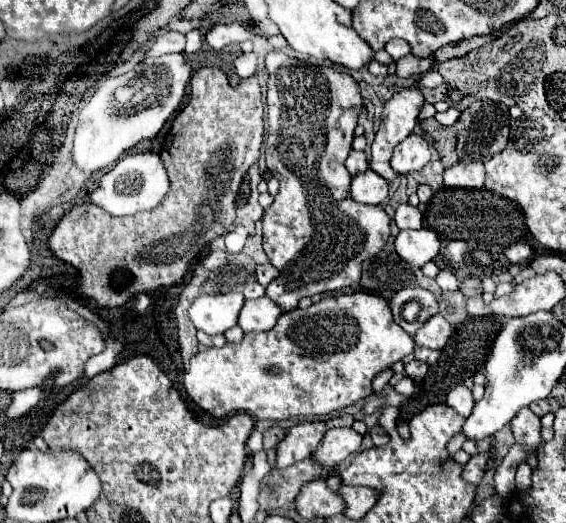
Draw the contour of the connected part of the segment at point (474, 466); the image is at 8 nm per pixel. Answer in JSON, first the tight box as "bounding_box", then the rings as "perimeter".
{"bounding_box":[462,454,488,486],"perimeter":[[[476,454],[468,460],[468,464],[464,466],[462,470],[462,478],[472,484],[472,486],[478,486],[482,476],[484,476],[484,470],[486,470],[486,464],[488,464],[488,454]]]}

